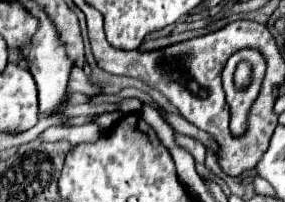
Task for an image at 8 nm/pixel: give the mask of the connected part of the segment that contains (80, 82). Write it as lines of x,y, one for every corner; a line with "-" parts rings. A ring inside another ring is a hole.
74,66
74,70
72,70
72,82
68,88
70,88
70,92
80,92
86,96
102,94
102,88
98,84
92,84
90,78
84,74
84,70
80,70
78,66

